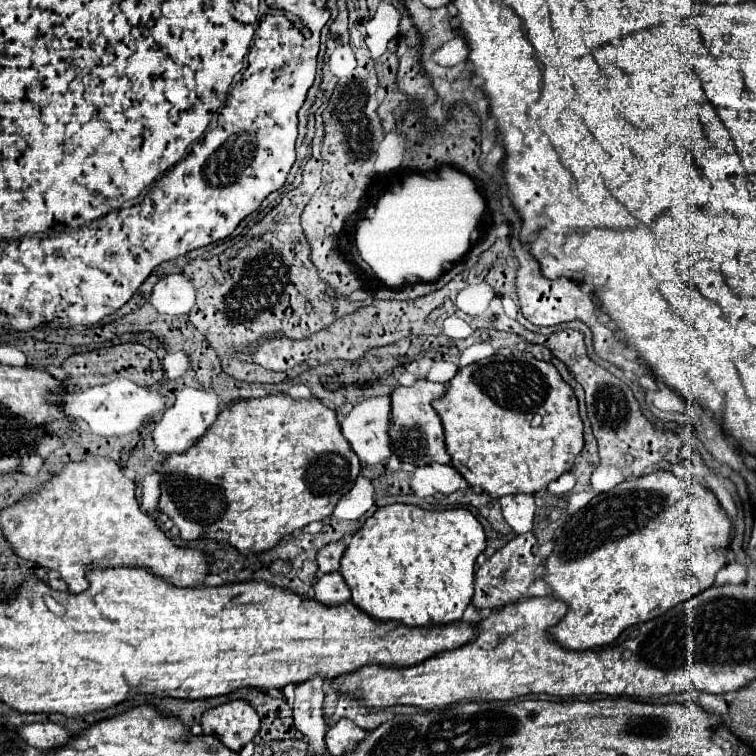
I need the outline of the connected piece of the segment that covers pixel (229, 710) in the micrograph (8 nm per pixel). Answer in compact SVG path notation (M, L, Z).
M241 699L203 713L203 735L217 737L227 749L241 751L259 733L259 717L249 703Z

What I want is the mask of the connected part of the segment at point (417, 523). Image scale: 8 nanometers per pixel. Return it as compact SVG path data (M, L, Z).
M387 505L353 535L341 557L341 575L351 589L351 601L377 621L399 621L409 627L447 625L459 621L473 597L475 561L485 549L485 531L467 509L425 511L417 505Z

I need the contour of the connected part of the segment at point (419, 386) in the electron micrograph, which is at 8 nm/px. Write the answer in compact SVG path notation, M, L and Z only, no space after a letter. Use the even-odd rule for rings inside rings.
M419 379L411 387L397 387L391 395L391 417L389 417L389 439L391 451L403 463L451 463L451 457L445 449L445 435L441 417L431 407L431 403L447 393L447 385L431 383L427 379Z

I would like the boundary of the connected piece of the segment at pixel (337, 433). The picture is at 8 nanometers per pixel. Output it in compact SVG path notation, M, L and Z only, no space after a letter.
M285 393L277 395L267 395L263 399L249 399L249 401L235 401L231 407L223 409L217 415L217 421L205 431L205 435L195 443L195 447L189 447L185 453L173 453L165 457L163 461L163 471L161 471L161 497L157 509L165 513L173 525L179 529L179 537L183 541L195 541L195 539L213 539L217 543L229 543L235 547L241 555L259 555L263 551L273 549L283 537L291 535L297 529L303 529L305 525L313 521L325 521L331 517L335 503L351 489L351 483L355 483L359 475L359 459L351 451L347 439L341 433L337 415L331 407L327 407L321 399L311 397L311 399L293 399Z

